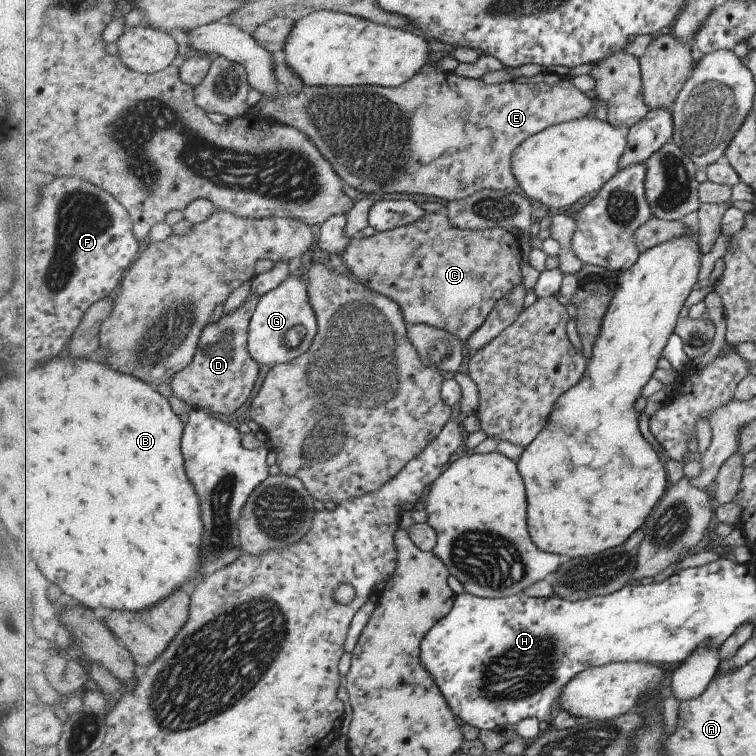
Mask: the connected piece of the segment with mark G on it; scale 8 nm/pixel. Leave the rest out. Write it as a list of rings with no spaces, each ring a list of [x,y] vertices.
[[[294,266],[274,289],[261,297],[253,313],[249,327],[249,348],[255,362],[273,367],[279,363],[289,362],[305,354],[319,332],[318,314],[315,312],[311,298],[308,296],[306,282],[301,275],[291,275]]]

